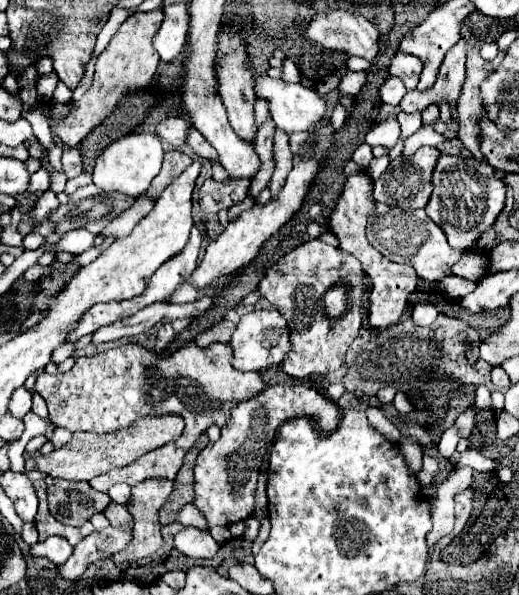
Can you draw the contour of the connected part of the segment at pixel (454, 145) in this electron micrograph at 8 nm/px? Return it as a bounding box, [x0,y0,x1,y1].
[439,137,471,157]

